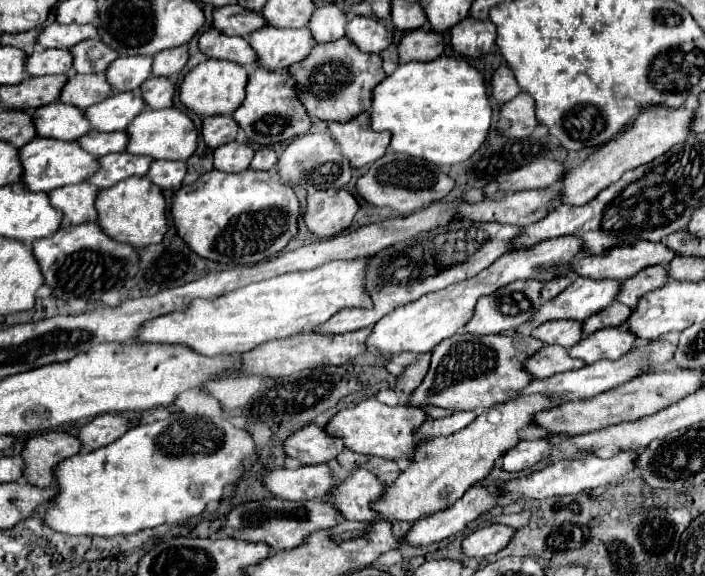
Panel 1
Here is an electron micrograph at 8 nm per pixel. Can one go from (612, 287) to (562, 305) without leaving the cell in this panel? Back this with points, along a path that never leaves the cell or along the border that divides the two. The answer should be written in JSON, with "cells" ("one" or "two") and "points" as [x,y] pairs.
{"cells":"one","points":[[604,296]]}

